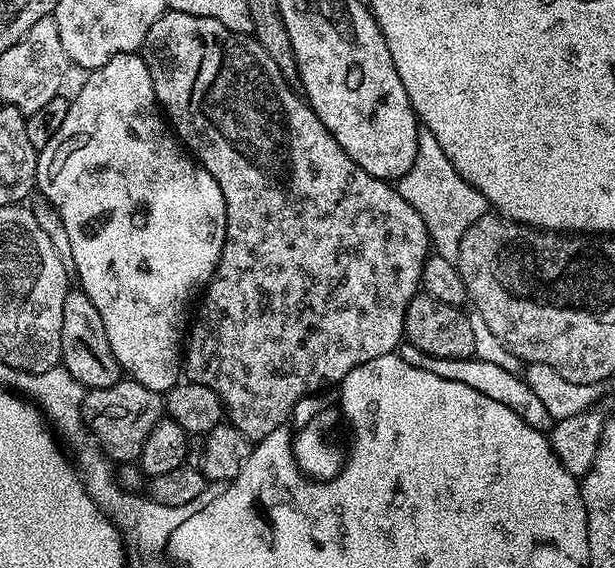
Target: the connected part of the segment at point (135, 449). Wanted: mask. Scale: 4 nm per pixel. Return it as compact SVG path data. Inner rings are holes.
M130 377L105 389L88 390L83 396L83 416L89 429L95 434L107 458L120 463L134 463L145 445L145 437L157 425L164 414L164 398L160 392L141 385Z

